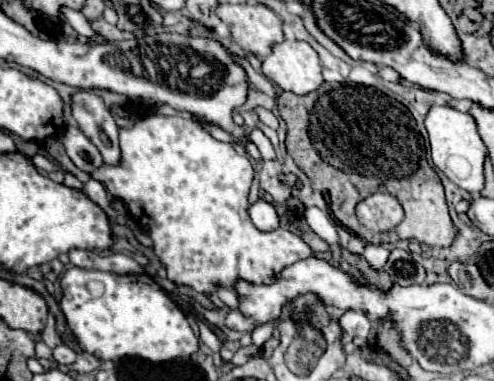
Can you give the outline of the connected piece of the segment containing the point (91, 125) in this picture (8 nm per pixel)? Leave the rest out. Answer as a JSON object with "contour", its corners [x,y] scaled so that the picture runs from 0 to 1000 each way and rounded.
{"contour":[[[158,236],[142,252],[142,289],[158,331],[198,383],[215,430],[235,430],[243,409],[239,331],[211,262],[186,236]]]}

